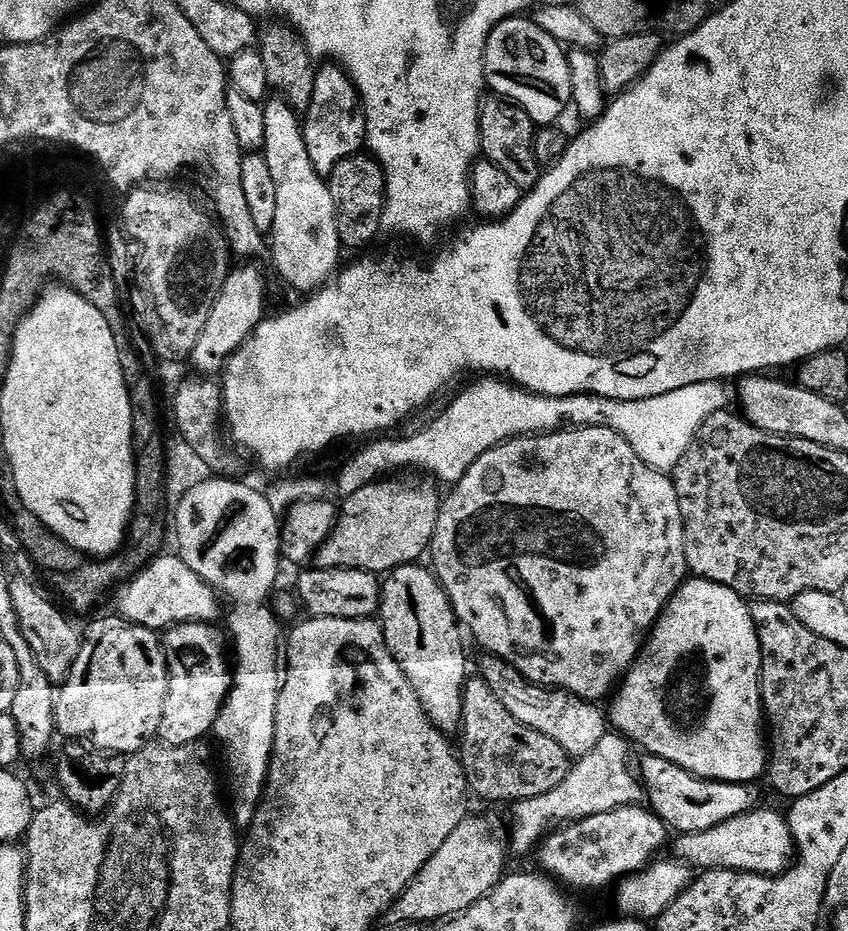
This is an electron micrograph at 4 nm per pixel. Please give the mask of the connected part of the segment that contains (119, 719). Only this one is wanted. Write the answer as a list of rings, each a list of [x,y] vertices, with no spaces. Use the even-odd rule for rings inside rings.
[[[119,614],[111,615],[94,621],[89,626],[88,633],[86,631],[83,633],[80,649],[78,650],[78,658],[74,662],[70,674],[64,679],[64,683],[59,685],[56,692],[56,731],[61,737],[64,736],[68,740],[79,740],[101,752],[119,754],[127,758],[132,753],[142,750],[148,744],[153,743],[160,735],[162,710],[166,706],[166,694],[168,693],[168,663],[166,662],[166,654],[164,653],[161,637],[153,629],[132,624],[129,620],[123,620]]]

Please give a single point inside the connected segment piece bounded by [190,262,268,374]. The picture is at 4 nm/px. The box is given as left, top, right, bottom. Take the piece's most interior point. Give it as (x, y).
(238, 310)

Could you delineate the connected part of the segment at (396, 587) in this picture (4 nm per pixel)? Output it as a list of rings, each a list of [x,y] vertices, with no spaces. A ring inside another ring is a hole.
[[[420,562],[407,564],[401,568],[395,568],[383,577],[378,623],[384,630],[386,646],[390,654],[398,662],[402,674],[406,674],[410,686],[414,686],[414,694],[418,694],[418,702],[422,702],[422,710],[426,710],[430,722],[434,722],[439,732],[456,734],[459,733],[462,722],[462,694],[470,676],[468,656],[464,653],[464,640],[460,637],[462,625],[456,618],[456,611],[448,601],[444,587],[436,579],[435,571],[427,567],[424,569],[424,566]]]

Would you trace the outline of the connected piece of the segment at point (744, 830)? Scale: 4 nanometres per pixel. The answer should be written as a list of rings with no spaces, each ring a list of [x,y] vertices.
[[[757,806],[751,812],[740,814],[738,818],[730,818],[727,822],[718,822],[718,826],[710,826],[710,830],[697,832],[681,832],[675,837],[675,859],[681,860],[693,870],[712,872],[718,870],[734,870],[735,872],[749,872],[759,876],[781,876],[792,867],[798,853],[792,831],[788,825],[785,813],[775,812],[772,808]]]

